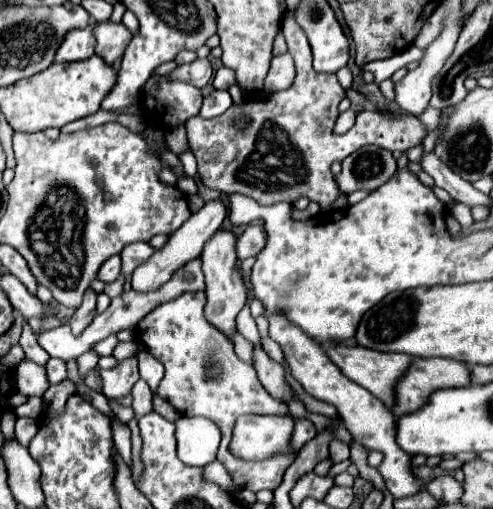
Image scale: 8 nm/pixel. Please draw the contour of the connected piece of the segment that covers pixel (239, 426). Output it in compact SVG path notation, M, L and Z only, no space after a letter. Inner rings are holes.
M239 416L229 450L249 462L269 460L279 452L291 452L293 416Z

